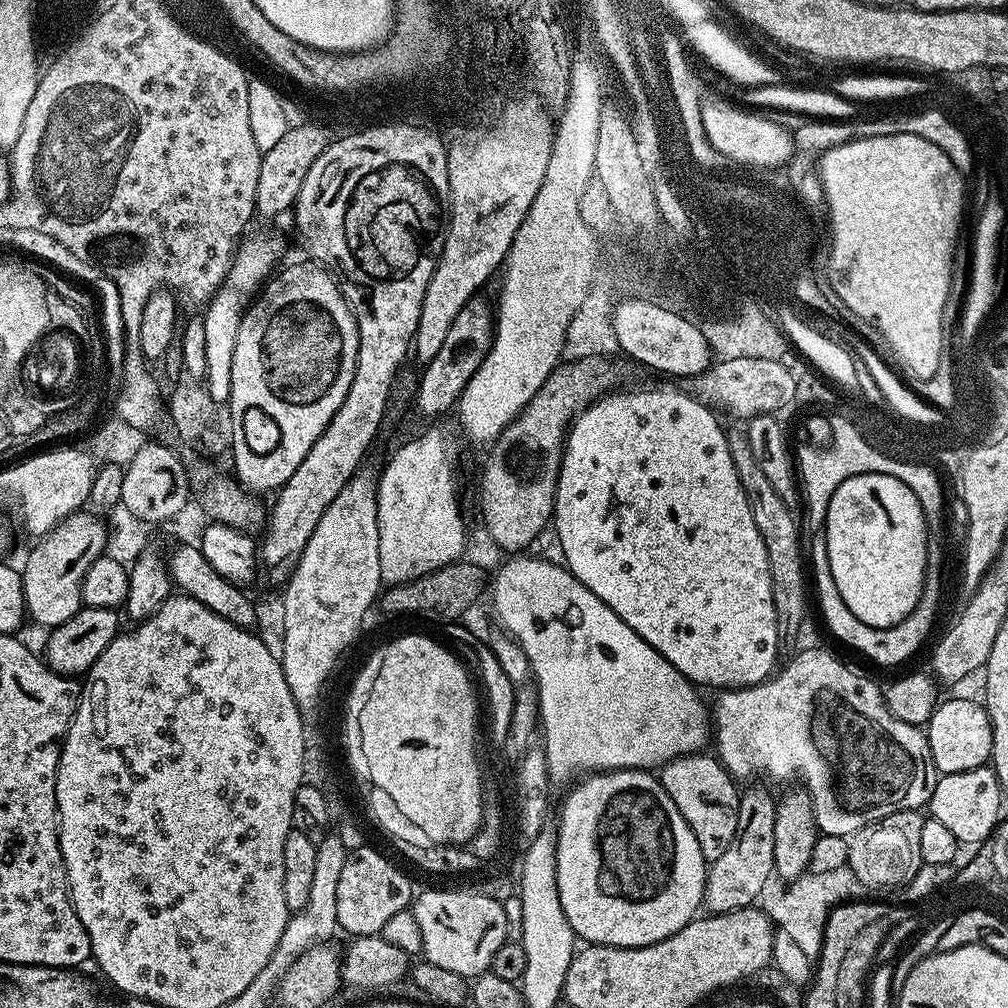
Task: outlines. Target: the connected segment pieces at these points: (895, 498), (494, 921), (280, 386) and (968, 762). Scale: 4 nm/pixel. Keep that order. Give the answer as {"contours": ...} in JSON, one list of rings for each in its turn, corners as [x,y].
{"contours":[[[[890,474],[846,478],[830,498],[824,536],[838,594],[863,624],[889,628],[908,617],[924,589],[930,537],[924,511],[910,486]]],[[[432,888],[415,897],[410,905],[411,912],[418,920],[422,932],[422,956],[427,963],[442,966],[442,970],[450,970],[465,978],[483,976],[489,971],[494,958],[494,950],[509,939],[508,916],[504,913],[505,905],[491,898],[484,898],[473,890],[466,892],[447,892],[444,888]]],[[[307,263],[296,264],[293,268],[281,267],[263,285],[262,291],[244,313],[242,326],[238,326],[238,342],[234,342],[234,366],[230,366],[230,396],[226,403],[228,408],[231,407],[231,423],[238,423],[238,416],[246,406],[256,404],[272,414],[274,424],[284,430],[284,438],[296,440],[302,450],[302,454],[286,454],[290,460],[260,460],[264,468],[242,468],[242,464],[234,464],[239,483],[256,494],[275,493],[288,481],[290,474],[298,470],[298,458],[306,458],[306,454],[310,454],[310,446],[318,442],[330,418],[338,414],[338,406],[346,402],[346,390],[350,390],[350,382],[354,382],[356,373],[360,339],[352,308],[344,299],[337,277],[315,263]]],[[[948,700],[937,703],[926,725],[926,735],[937,773],[965,772],[983,768],[992,758],[990,718],[983,703],[972,700]]]]}

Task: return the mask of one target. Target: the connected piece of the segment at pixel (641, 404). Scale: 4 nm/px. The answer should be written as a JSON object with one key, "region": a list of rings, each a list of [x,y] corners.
{"region":[[[644,388],[637,392],[611,392],[593,400],[577,415],[564,441],[551,519],[554,528],[556,524],[556,540],[564,551],[563,563],[572,576],[578,578],[582,586],[586,586],[586,590],[606,602],[606,606],[610,606],[610,610],[614,610],[614,614],[618,614],[618,618],[626,622],[626,626],[633,628],[646,642],[650,642],[650,646],[654,646],[658,654],[666,657],[672,667],[677,668],[693,684],[709,684],[715,690],[735,690],[764,683],[777,667],[776,647],[782,643],[776,625],[770,562],[766,558],[766,546],[754,526],[750,505],[731,460],[726,432],[720,429],[720,424],[716,421],[717,413],[709,405],[697,400],[695,395],[687,391],[679,392],[676,388],[656,388],[653,392],[647,392]]]}

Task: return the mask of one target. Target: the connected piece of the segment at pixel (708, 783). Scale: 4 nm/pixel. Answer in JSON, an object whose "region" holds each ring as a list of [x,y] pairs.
{"region":[[[712,754],[674,758],[659,769],[658,779],[666,794],[670,794],[670,802],[678,806],[678,814],[682,814],[690,830],[694,830],[694,838],[698,838],[705,861],[722,858],[738,830],[738,806],[742,792],[736,789],[739,788],[737,781]]]}

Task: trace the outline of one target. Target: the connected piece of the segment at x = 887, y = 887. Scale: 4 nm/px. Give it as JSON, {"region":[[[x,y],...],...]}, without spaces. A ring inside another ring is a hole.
{"region":[[[907,808],[868,824],[848,840],[847,866],[864,890],[888,892],[903,888],[911,882],[922,863],[918,838],[922,834],[925,817],[919,811]]]}

